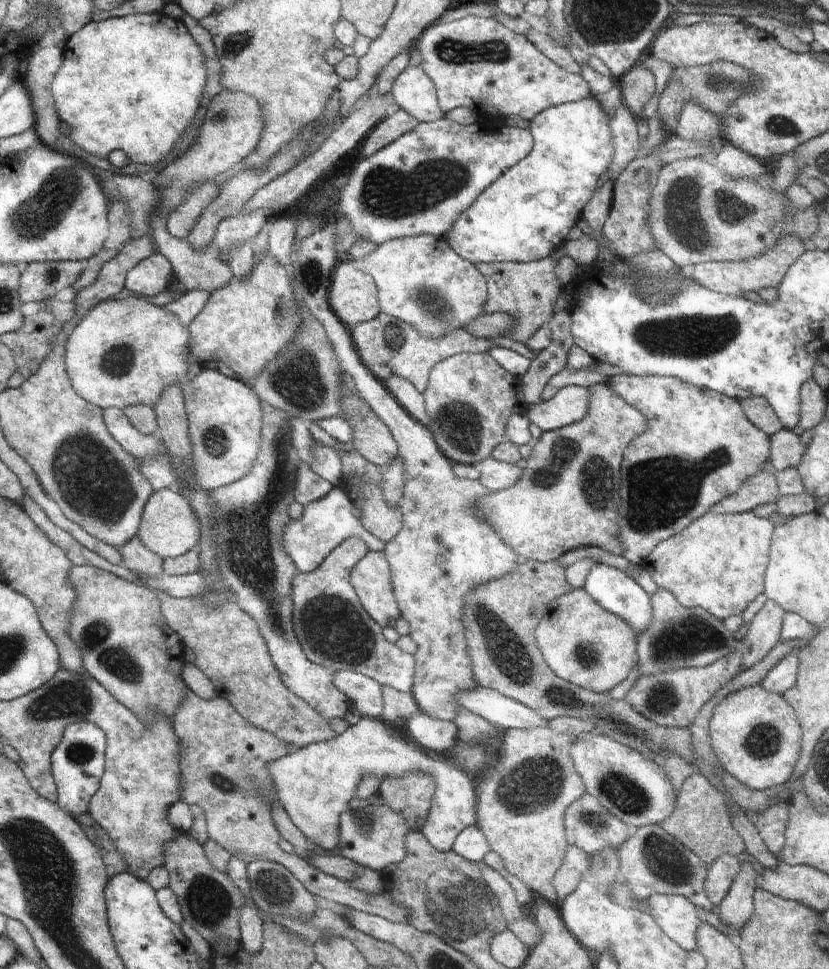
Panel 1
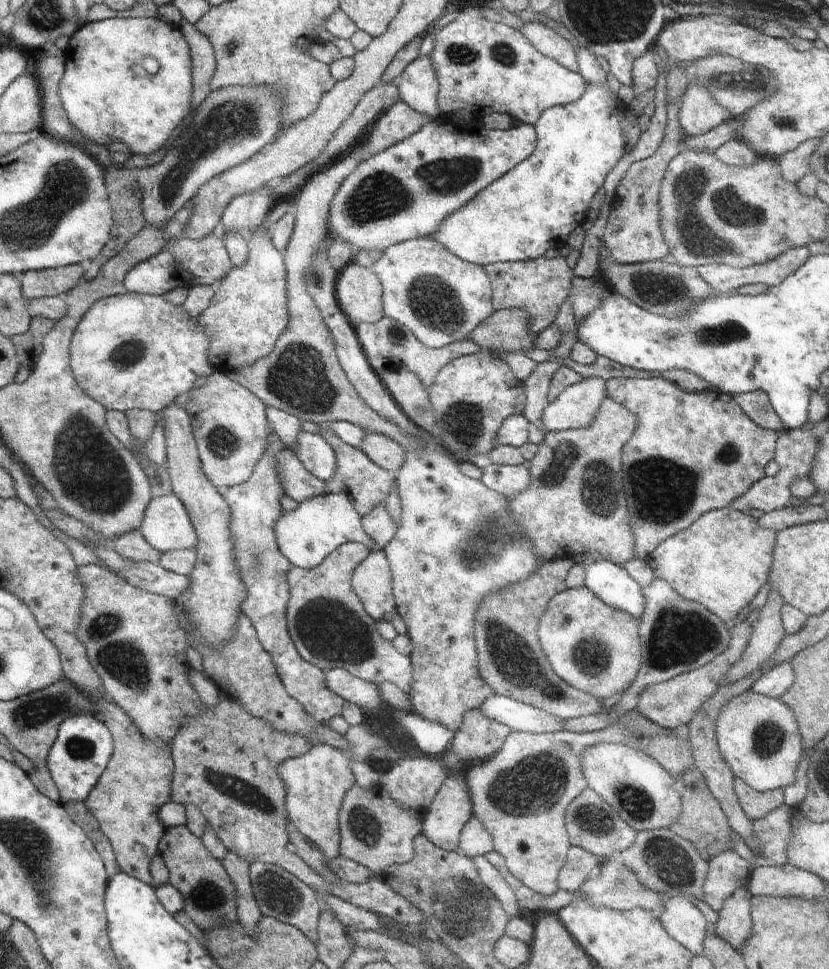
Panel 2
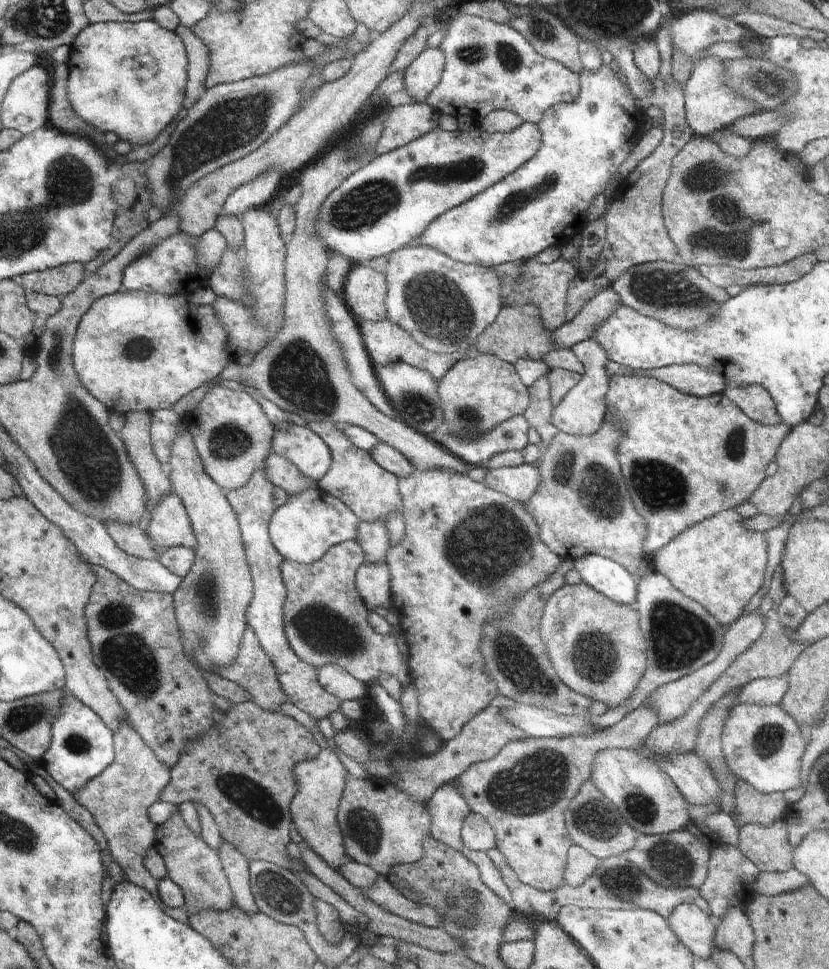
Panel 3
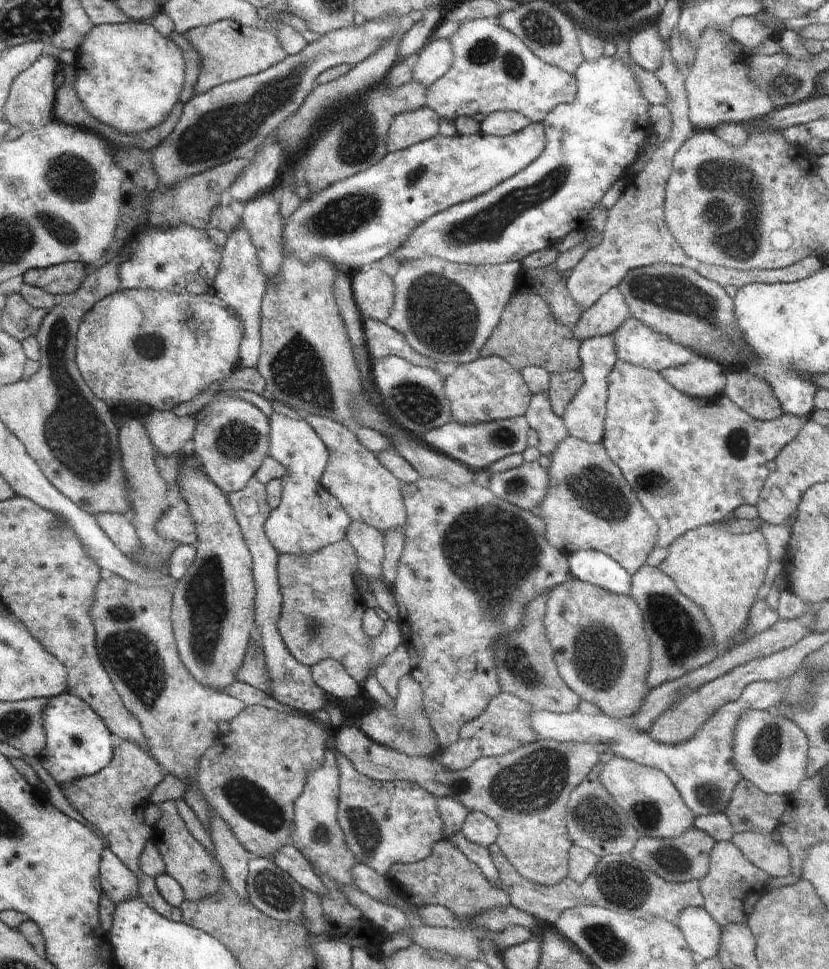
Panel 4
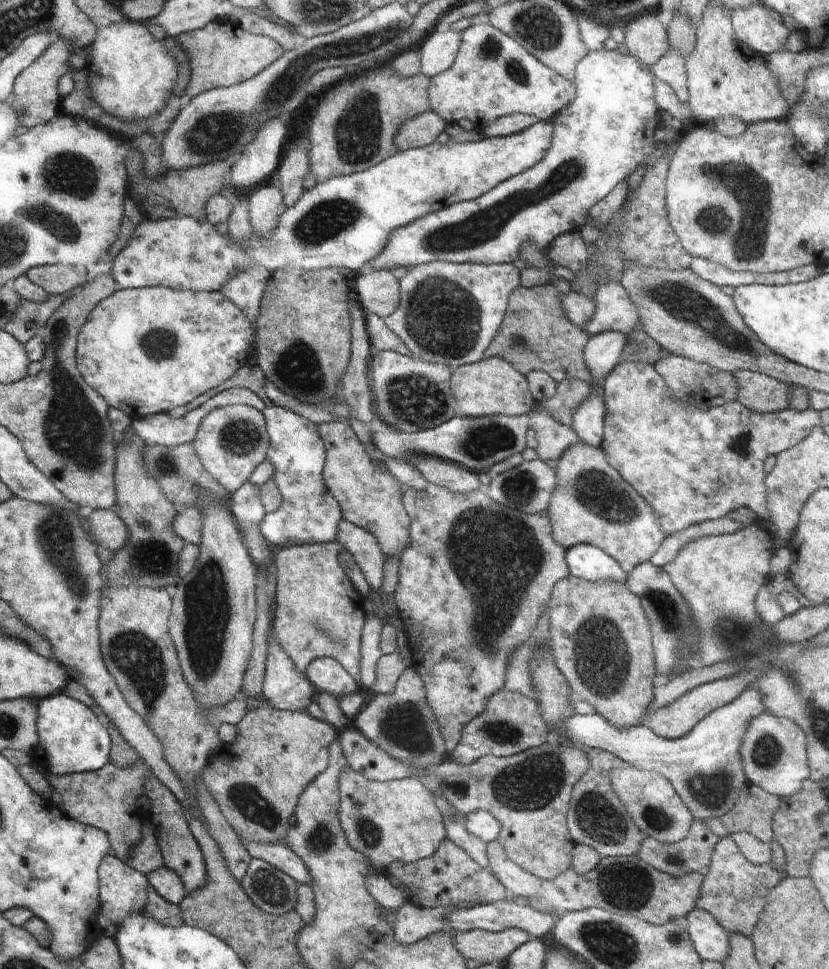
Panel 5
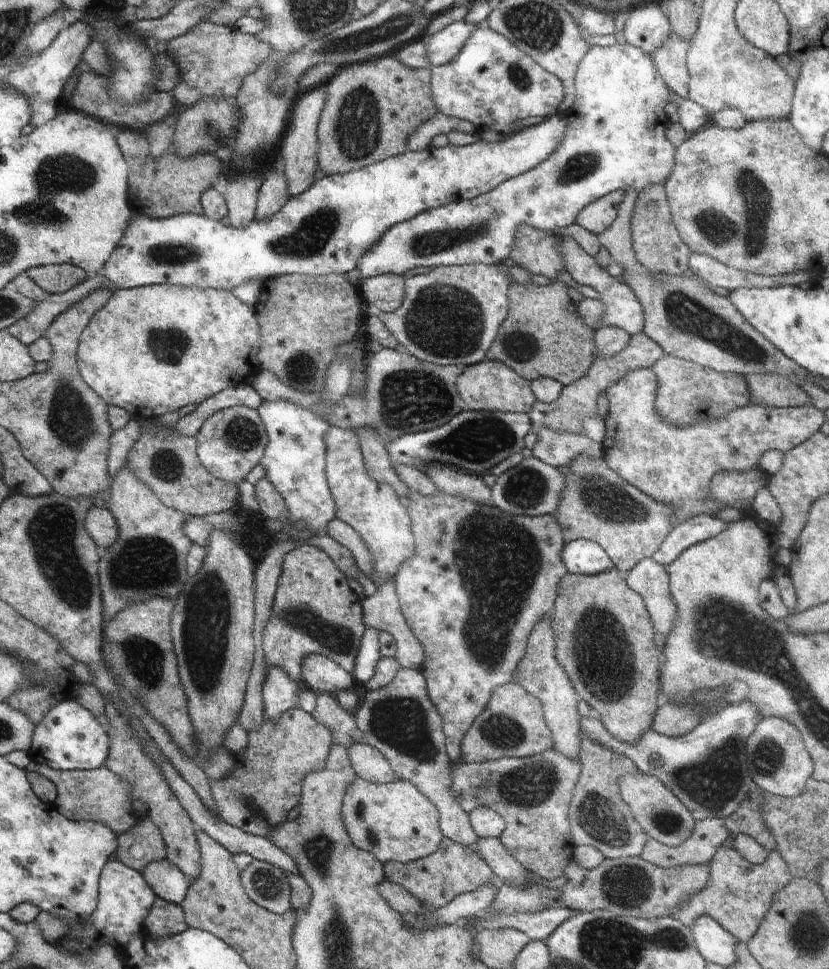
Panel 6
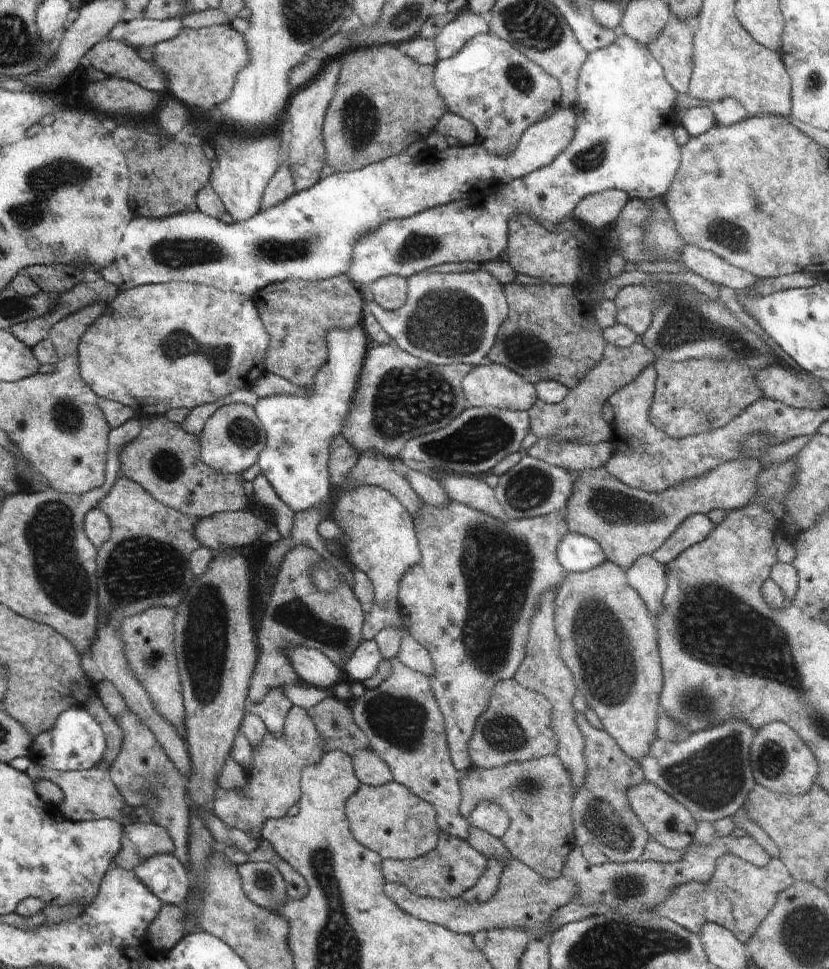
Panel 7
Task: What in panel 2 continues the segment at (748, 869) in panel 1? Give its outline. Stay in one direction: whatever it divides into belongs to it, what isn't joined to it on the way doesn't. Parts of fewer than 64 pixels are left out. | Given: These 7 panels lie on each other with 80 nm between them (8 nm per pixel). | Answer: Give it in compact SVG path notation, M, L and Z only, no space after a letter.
M746 887L735 890L719 910L719 919L715 924L715 934L735 948L739 953L752 934L751 917L752 894Z

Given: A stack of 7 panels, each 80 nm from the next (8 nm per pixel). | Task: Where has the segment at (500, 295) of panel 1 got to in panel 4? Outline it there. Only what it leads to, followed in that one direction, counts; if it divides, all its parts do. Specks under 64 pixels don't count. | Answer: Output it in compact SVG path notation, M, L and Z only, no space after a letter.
M521 268L517 276L514 293L532 292L542 297L551 308L553 317L567 327L573 327L582 316L583 310L568 292L566 281L560 279L564 271L548 268Z

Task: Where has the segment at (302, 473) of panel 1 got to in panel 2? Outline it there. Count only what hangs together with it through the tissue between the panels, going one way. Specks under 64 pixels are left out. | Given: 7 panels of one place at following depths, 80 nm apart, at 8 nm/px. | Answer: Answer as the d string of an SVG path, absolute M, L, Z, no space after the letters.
M280 449L275 454L275 471L285 494L297 503L325 492L325 482L309 470L290 452Z

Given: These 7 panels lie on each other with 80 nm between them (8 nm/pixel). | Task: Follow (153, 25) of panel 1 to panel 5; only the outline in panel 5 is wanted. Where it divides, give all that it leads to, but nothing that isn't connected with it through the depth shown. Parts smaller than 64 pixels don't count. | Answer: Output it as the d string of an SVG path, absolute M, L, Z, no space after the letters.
M124 19L110 24L108 28L96 28L96 40L90 46L88 70L88 92L92 102L120 118L124 122L152 118L172 96L172 86L178 80L178 66L170 54L167 41L160 41L148 30L148 25Z

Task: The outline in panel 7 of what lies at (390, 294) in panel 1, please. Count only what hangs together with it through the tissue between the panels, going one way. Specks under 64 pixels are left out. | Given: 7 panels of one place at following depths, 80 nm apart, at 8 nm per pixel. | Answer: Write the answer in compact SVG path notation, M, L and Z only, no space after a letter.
M481 268L465 273L432 273L422 271L407 278L406 302L395 311L385 311L374 301L363 304L364 313L370 313L390 338L404 352L433 365L469 364L477 367L484 364L496 340L497 330L508 316L509 308L503 285Z

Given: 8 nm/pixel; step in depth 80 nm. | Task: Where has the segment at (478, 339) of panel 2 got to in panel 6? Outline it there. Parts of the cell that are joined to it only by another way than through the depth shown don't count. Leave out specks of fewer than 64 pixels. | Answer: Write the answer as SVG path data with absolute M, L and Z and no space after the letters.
M562 281L552 282L545 286L537 286L532 283L526 285L510 283L507 290L508 314L500 325L492 346L485 354L486 360L503 362L521 377L528 378L530 382L540 377L550 377L565 387L582 378L592 364L597 363L595 356L597 346L593 339L595 329L590 328L579 317L577 306L568 295L568 287Z

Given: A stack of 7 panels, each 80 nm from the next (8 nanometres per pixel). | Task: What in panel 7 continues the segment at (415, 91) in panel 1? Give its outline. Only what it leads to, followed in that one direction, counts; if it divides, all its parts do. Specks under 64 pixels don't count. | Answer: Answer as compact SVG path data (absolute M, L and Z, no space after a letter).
M464 8L458 16L441 28L440 34L435 36L437 58L447 59L455 55L472 37L490 33L488 18Z

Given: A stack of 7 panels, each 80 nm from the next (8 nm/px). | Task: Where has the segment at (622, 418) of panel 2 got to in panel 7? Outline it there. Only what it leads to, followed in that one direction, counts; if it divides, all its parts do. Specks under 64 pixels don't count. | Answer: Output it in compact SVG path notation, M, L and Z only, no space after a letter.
M744 457L723 462L704 476L682 481L659 493L630 488L608 474L605 467L586 469L582 476L575 478L567 502L569 532L594 539L602 547L605 558L625 570L637 558L658 550L689 516L746 506L755 497L760 469L759 460Z

